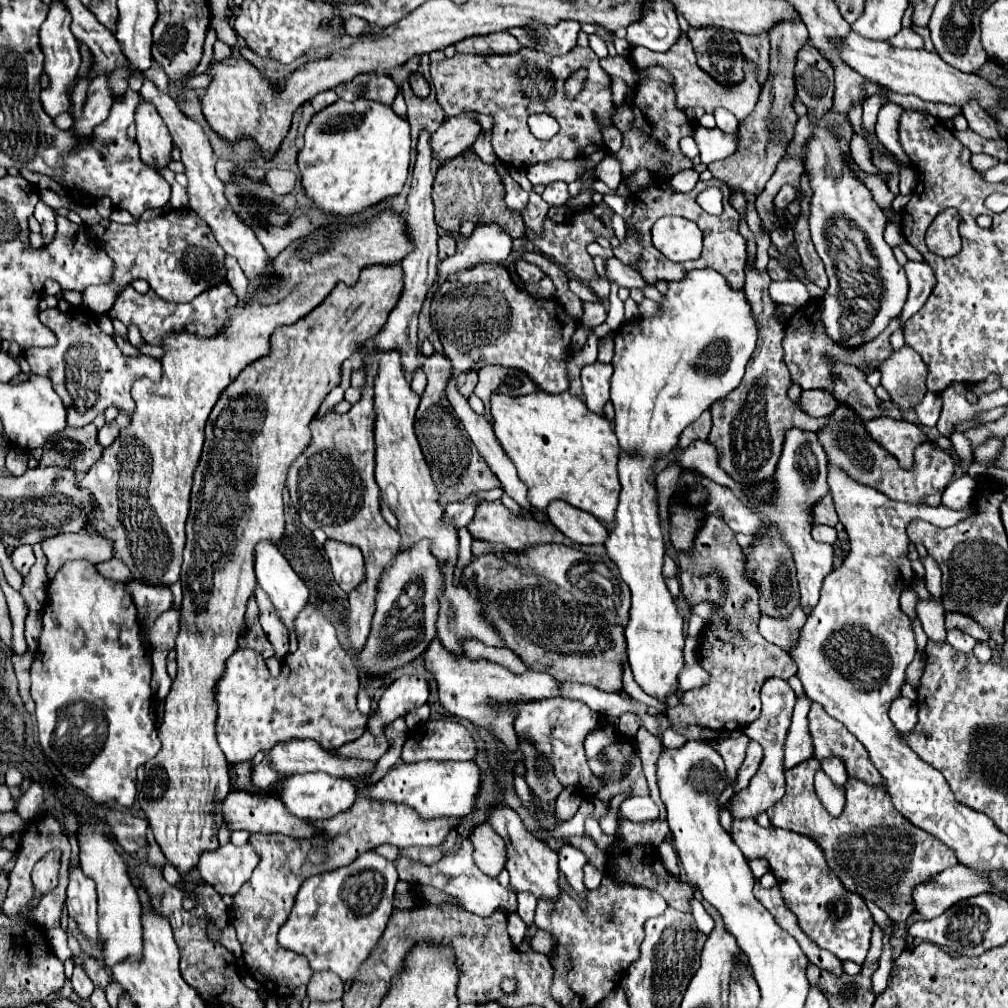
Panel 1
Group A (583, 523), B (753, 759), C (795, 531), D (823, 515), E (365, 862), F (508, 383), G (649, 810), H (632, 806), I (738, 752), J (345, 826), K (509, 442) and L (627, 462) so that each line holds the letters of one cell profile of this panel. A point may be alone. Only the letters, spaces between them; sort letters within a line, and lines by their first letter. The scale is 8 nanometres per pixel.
A
B
C
D
E
F
G H
I
J
K
L

